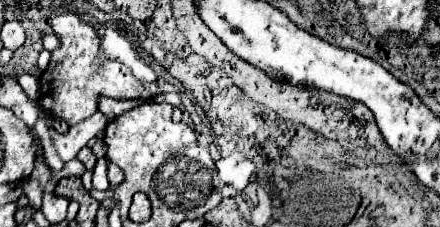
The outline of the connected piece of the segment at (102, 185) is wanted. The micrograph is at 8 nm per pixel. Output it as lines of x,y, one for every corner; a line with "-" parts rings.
99,158
95,164
93,169
93,176
92,176
92,185
94,188
105,191
110,187
108,178
107,178
107,158

